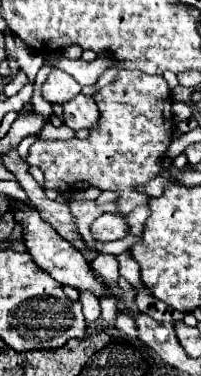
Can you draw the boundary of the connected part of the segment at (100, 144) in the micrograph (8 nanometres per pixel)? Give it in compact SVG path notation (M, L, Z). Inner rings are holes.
M120 70L116 78L104 86L100 92L94 94L94 100L100 108L100 120L90 130L90 136L86 140L76 137L60 142L60 140L36 140L30 146L30 152L26 156L28 166L38 166L44 176L46 176L46 190L58 190L58 192L74 192L74 190L84 190L88 186L96 186L102 190L114 190L120 192L118 206L120 214L128 214L140 204L148 202L148 196L136 192L134 188L140 184L146 184L148 180L156 178L162 170L160 158L166 154L170 142L172 142L172 98L170 98L170 88L164 80L164 76L148 76L140 70Z

